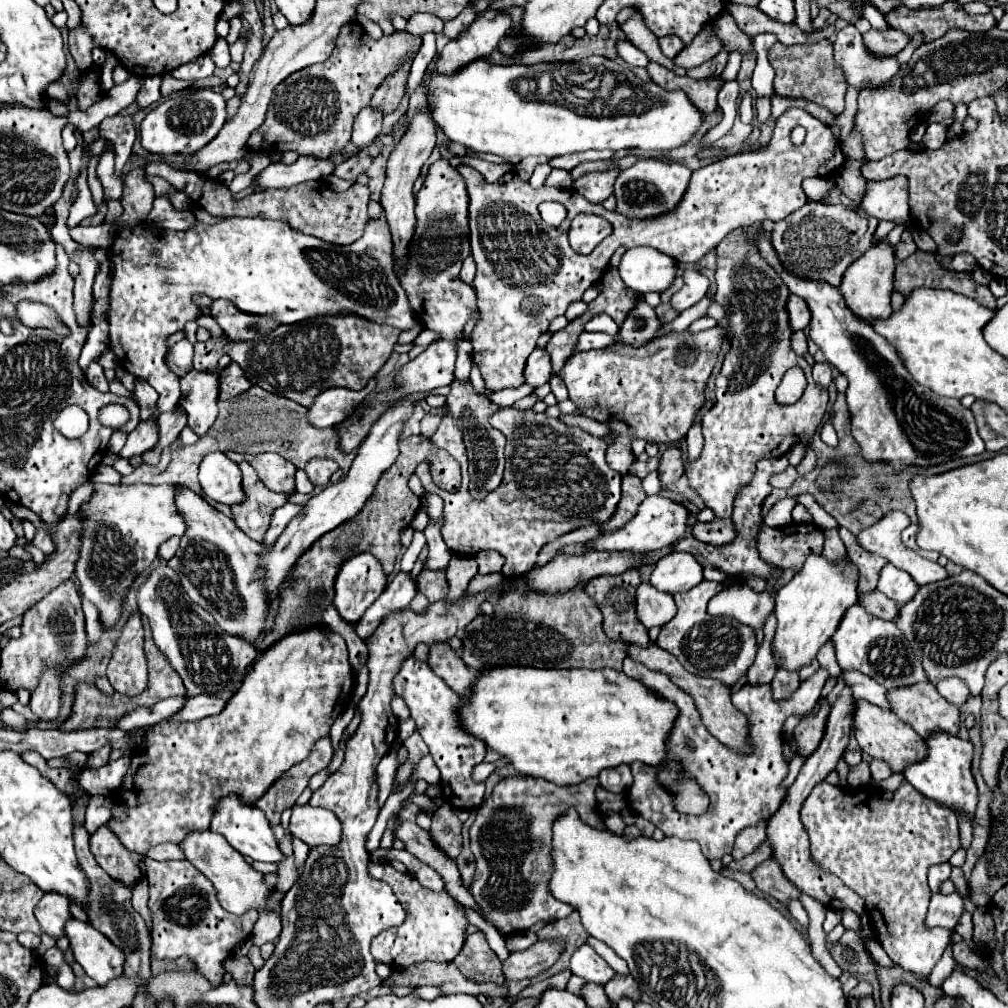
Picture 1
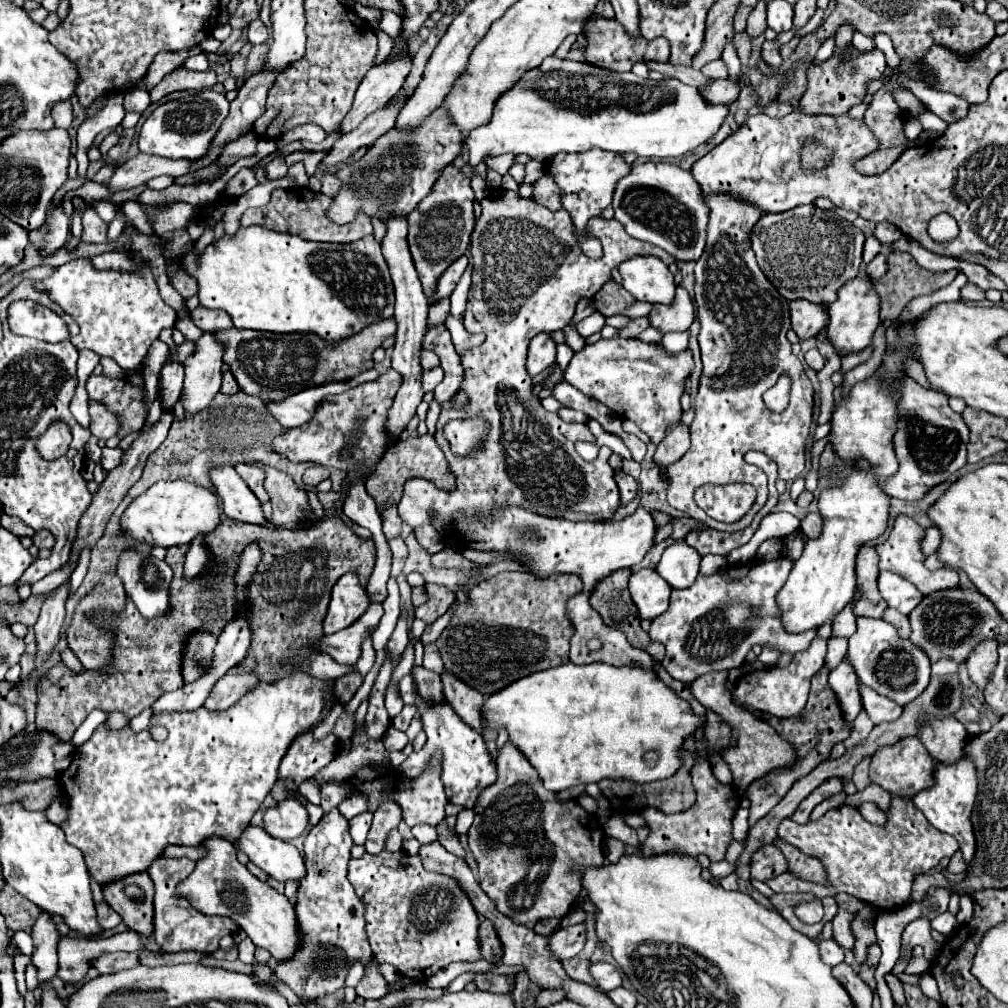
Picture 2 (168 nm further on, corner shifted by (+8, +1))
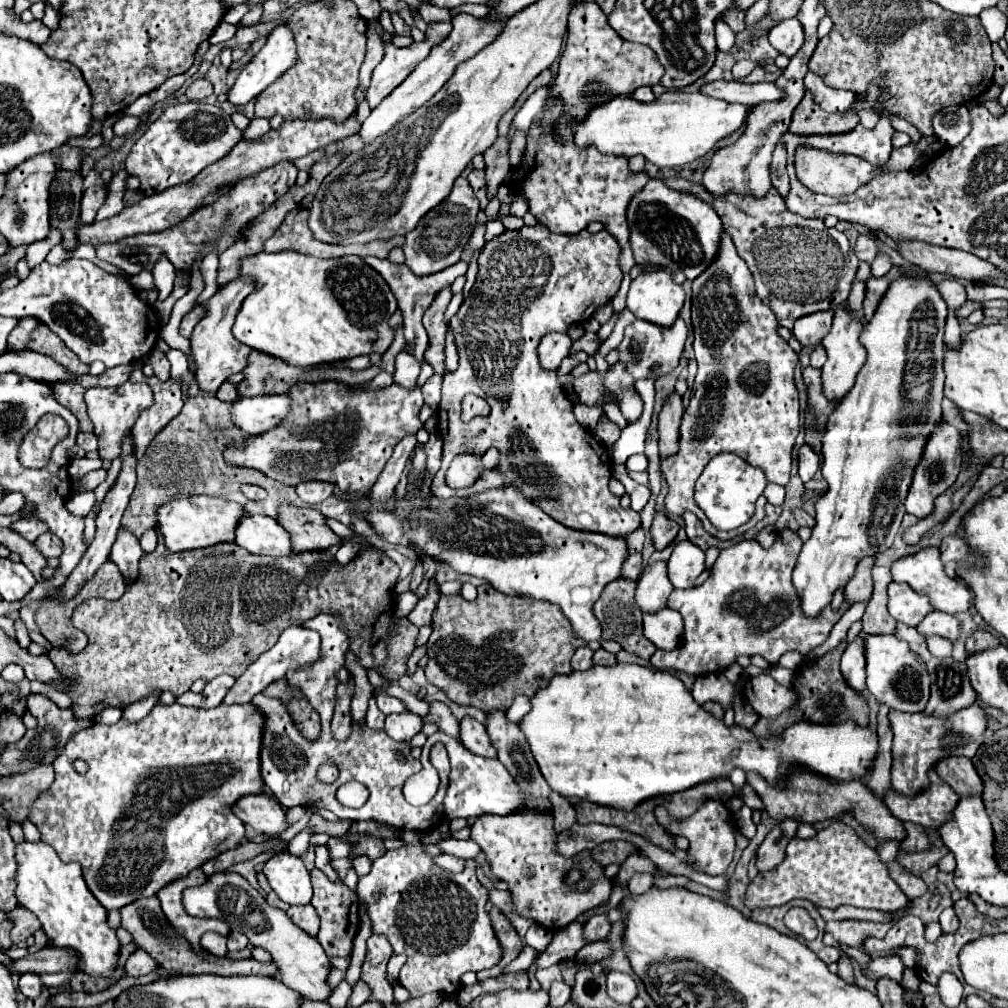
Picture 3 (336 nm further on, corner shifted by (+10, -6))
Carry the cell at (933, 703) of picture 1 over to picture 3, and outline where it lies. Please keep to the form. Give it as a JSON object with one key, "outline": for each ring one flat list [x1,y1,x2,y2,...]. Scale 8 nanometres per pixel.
{"outline":[[965,757,943,759,943,763,937,763,935,771,945,783,949,783,955,789,957,795,961,797,983,795,983,781,975,771,971,759]]}

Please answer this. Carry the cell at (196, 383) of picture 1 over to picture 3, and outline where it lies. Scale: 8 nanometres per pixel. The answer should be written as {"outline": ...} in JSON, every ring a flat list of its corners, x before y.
{"outline":[[241,275,233,281,229,281,227,285,223,285,207,303,205,303,205,317,197,323,193,335,191,335,191,349,193,349,193,357,197,363,197,383,203,391,217,391,219,385,233,373,243,371,249,365,249,353,251,347,243,345,241,341,237,341,233,337,233,323,235,323,235,315,245,299,245,295,249,295,255,287,255,279,249,275]]}

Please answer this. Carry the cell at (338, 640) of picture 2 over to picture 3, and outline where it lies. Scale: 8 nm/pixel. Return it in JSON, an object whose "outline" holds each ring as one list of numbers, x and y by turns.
{"outline":[[287,627,281,633,277,645,273,649,265,651,261,655,261,659,257,659,253,665,249,665,247,671,235,681,235,685,231,687,231,691,227,693,227,697,223,699,223,703,227,703,227,705,233,705,233,703,249,703,253,699,253,695,261,693,269,683,285,677,285,673,289,669,297,669,297,667,315,663,319,659,319,655,321,655,319,643,321,641,319,641,319,635,315,631,309,631,305,627]]}

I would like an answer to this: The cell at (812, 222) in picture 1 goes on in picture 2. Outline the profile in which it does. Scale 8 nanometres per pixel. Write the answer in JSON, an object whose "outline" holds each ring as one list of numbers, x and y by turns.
{"outline":[[807,204,781,214,763,214,751,234,751,248,765,276,779,288,787,300,809,300,815,304,831,304,837,290,859,274,865,234,851,222,839,226,829,220,827,212]]}

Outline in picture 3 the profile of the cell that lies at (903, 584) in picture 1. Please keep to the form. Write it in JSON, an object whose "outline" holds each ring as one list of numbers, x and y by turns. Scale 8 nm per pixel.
{"outline":[[907,583,889,585,889,613,907,627,917,627,931,611,935,611,925,595,915,593]]}

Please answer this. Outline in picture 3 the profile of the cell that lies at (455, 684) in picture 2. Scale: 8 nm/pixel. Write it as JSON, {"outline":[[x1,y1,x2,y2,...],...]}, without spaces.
{"outline":[[465,717,461,721,461,743,473,751,475,755,481,755,481,757,489,757,489,759,495,759,497,757,497,751,495,747,491,745,491,739,487,735,487,729,485,725,481,725,479,721,471,719,471,717]]}

